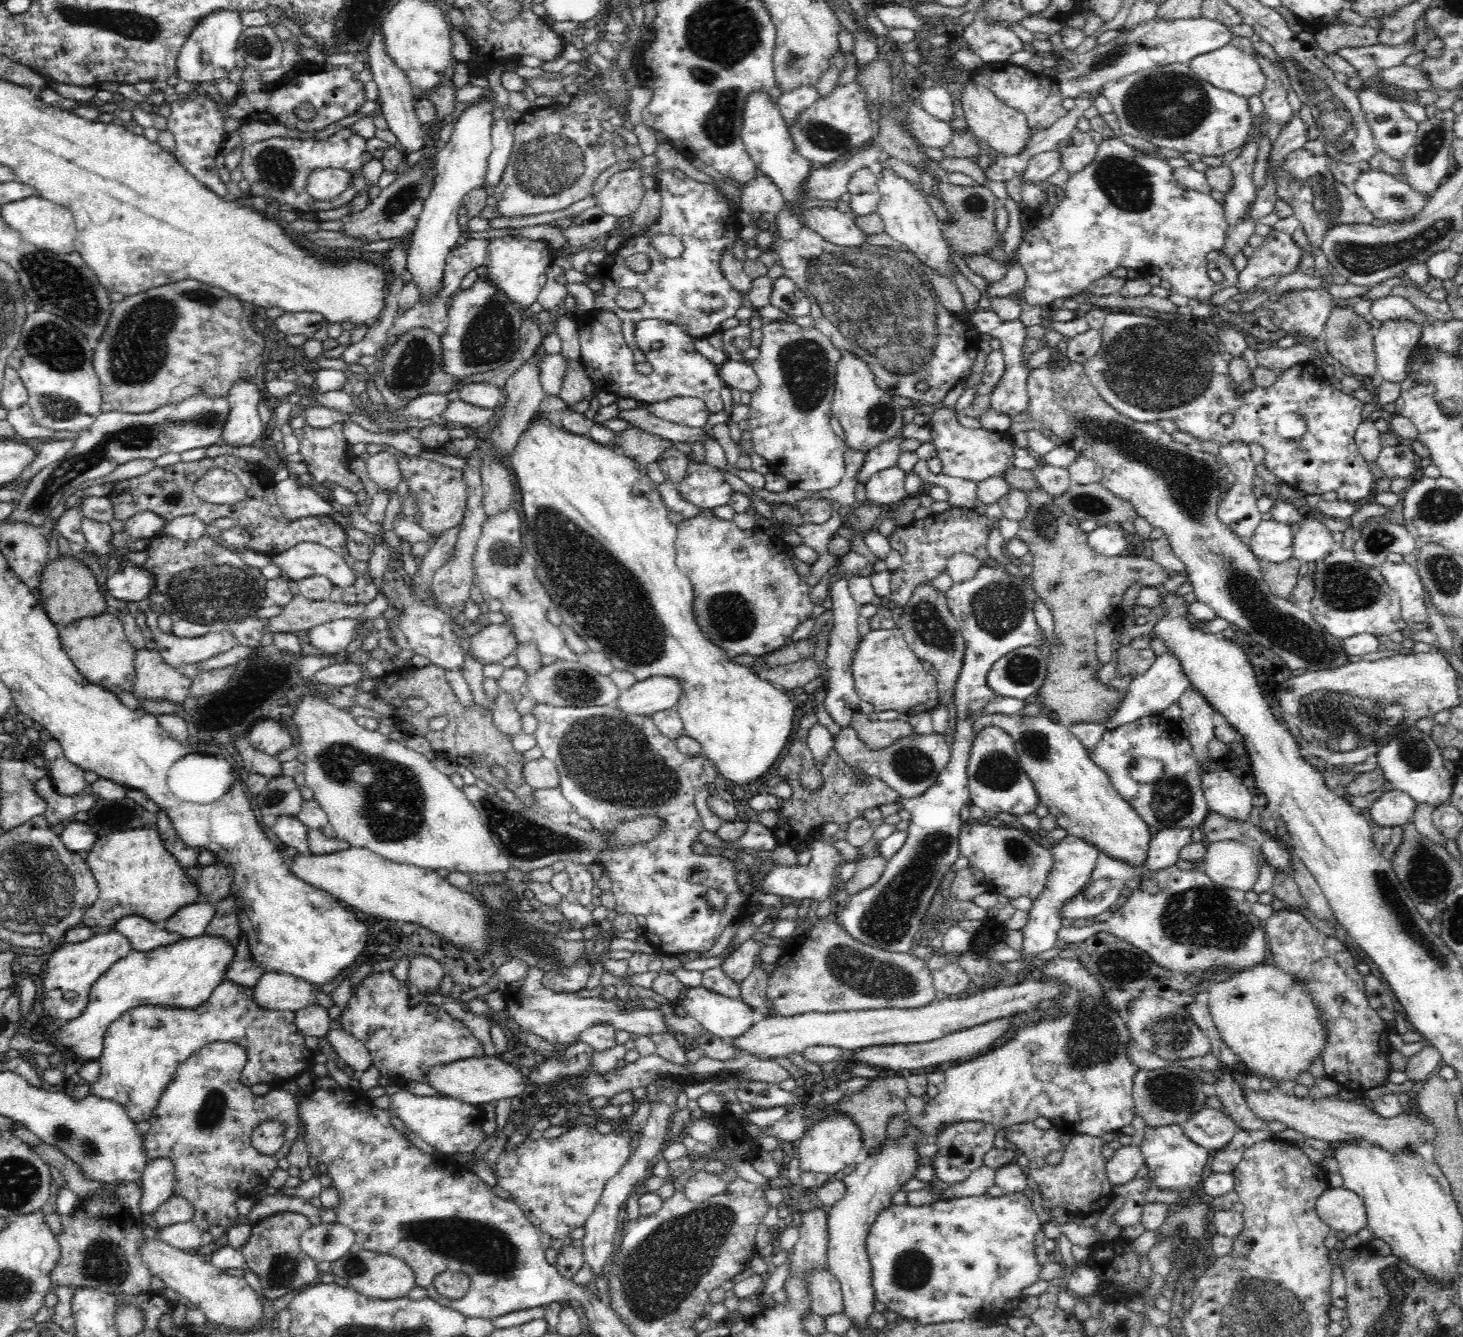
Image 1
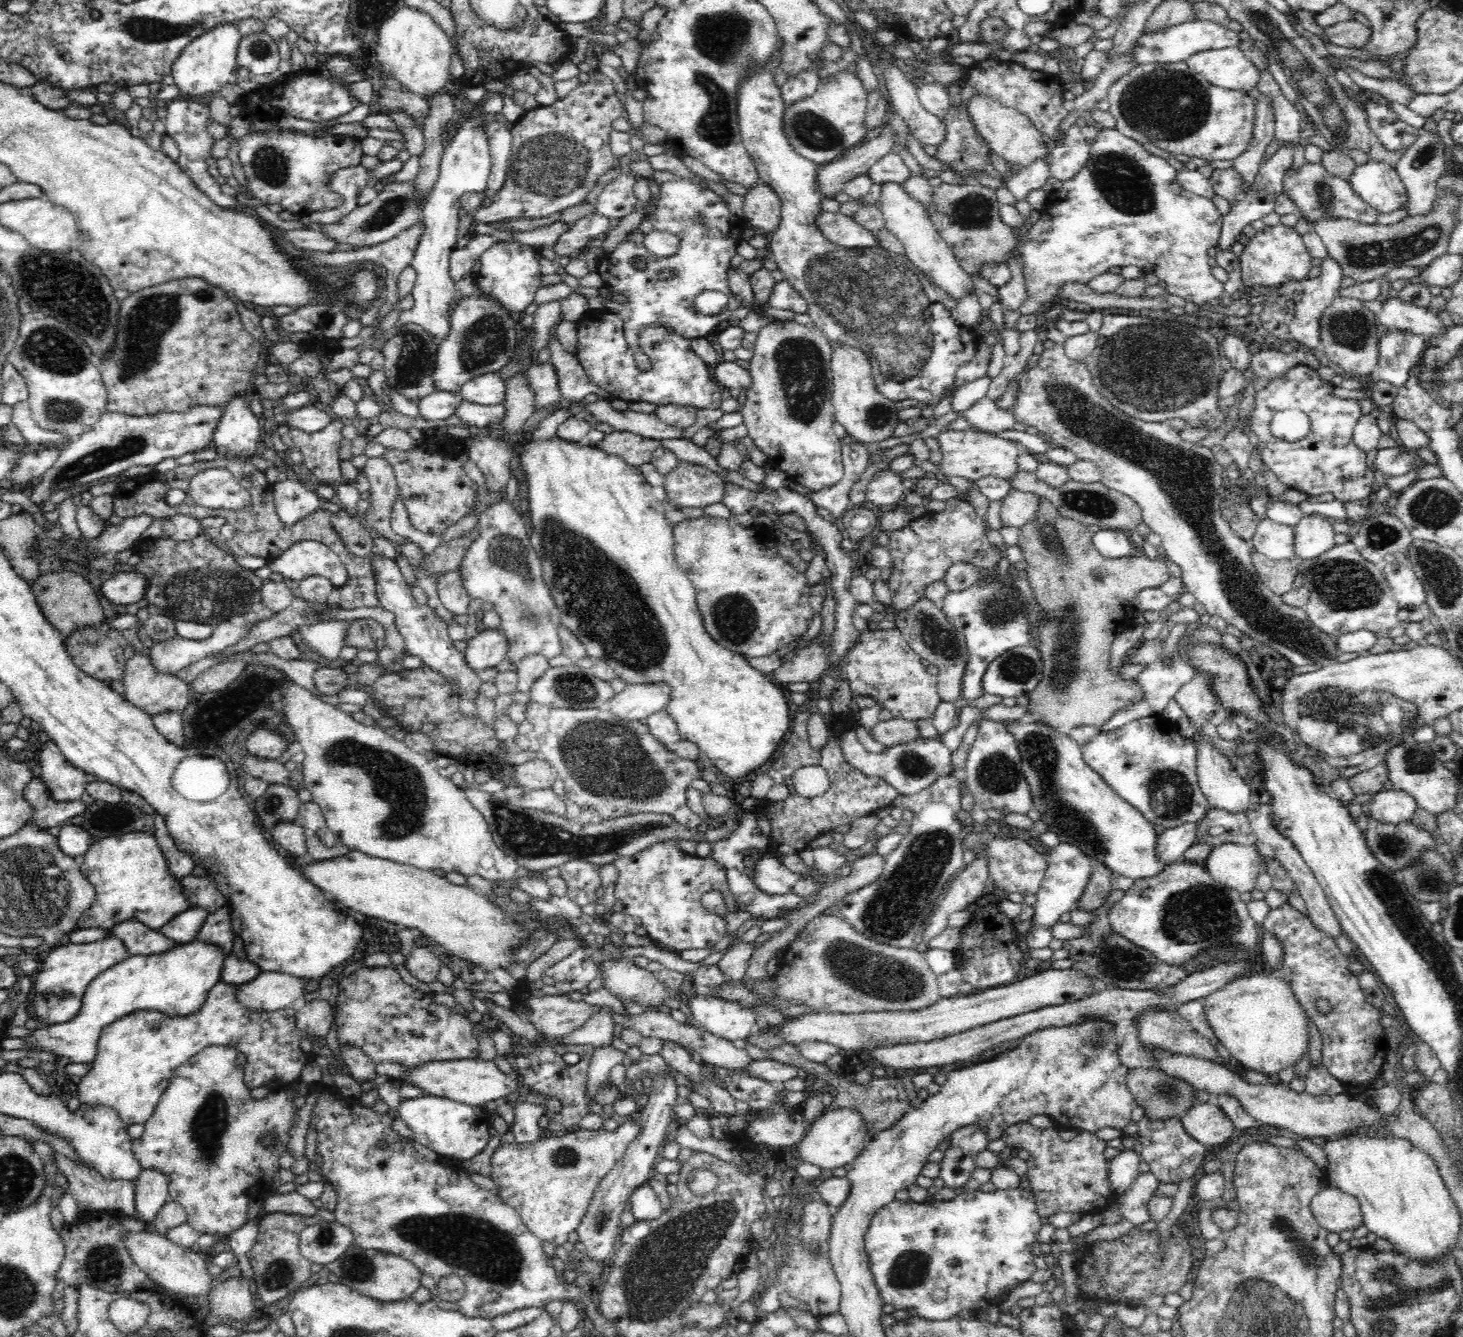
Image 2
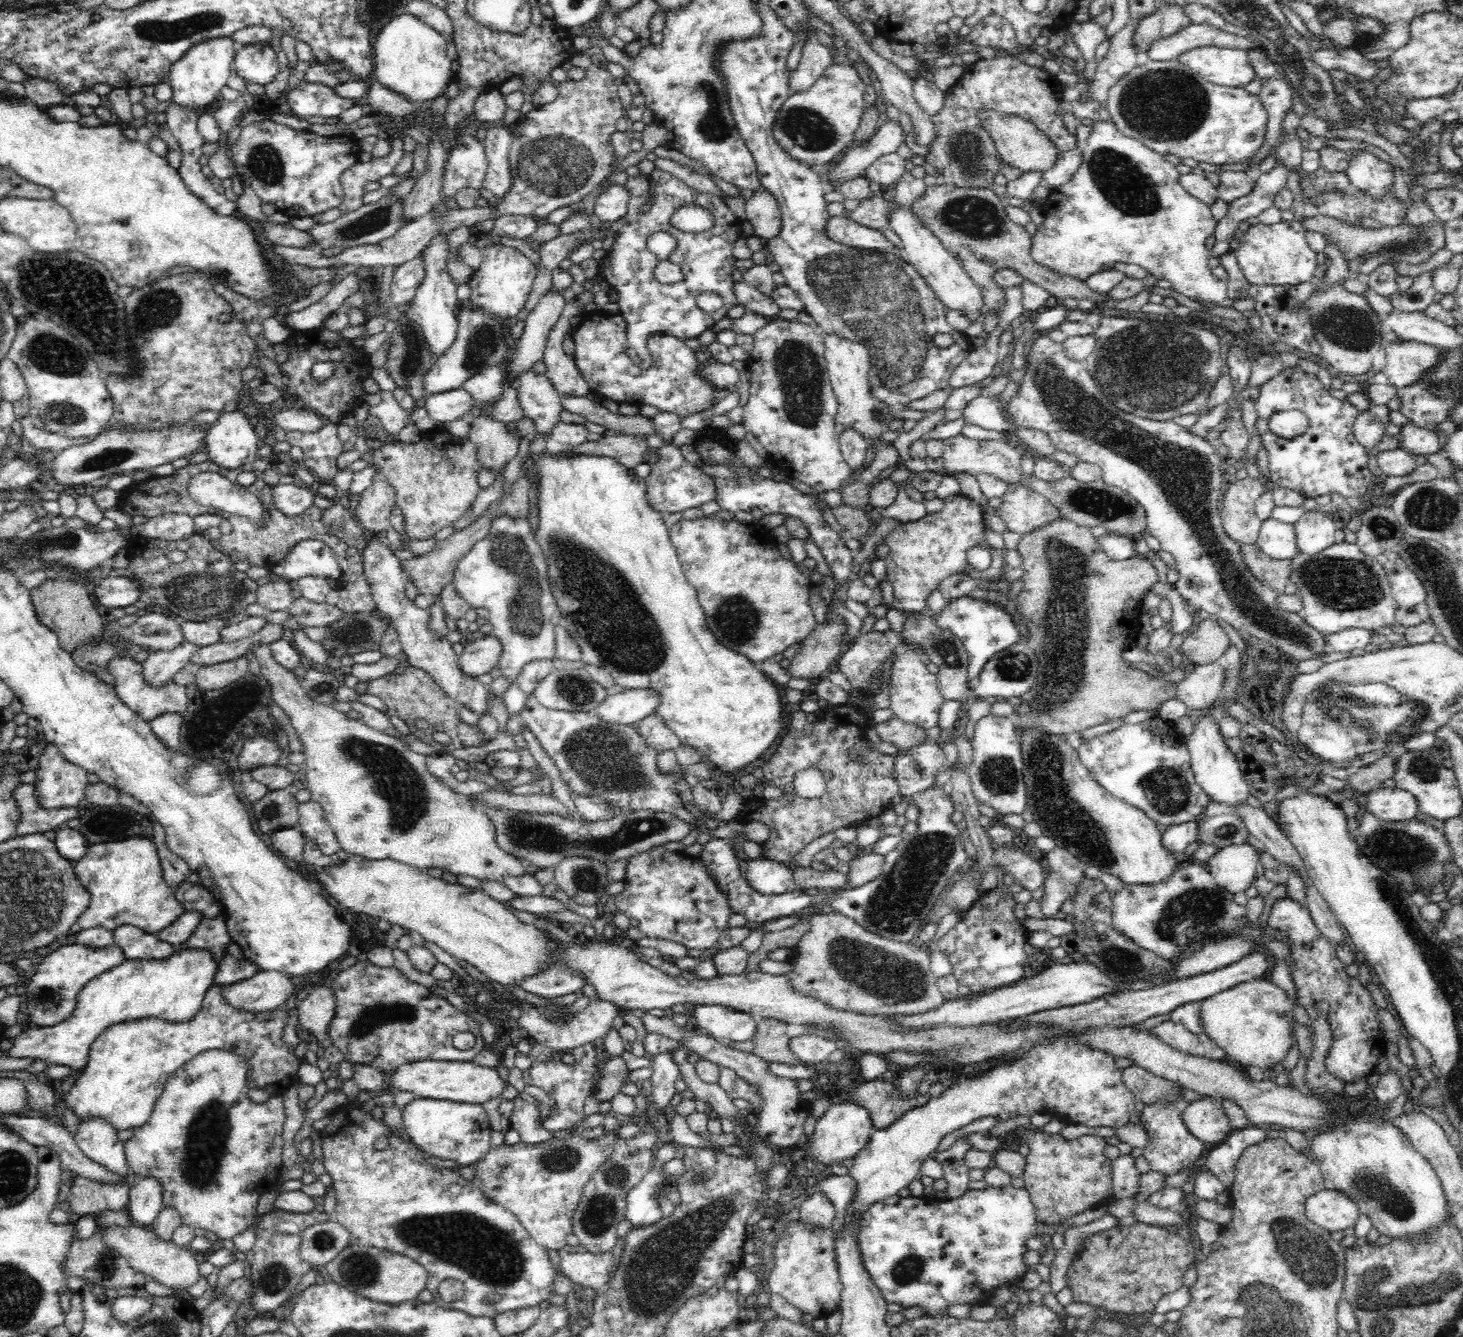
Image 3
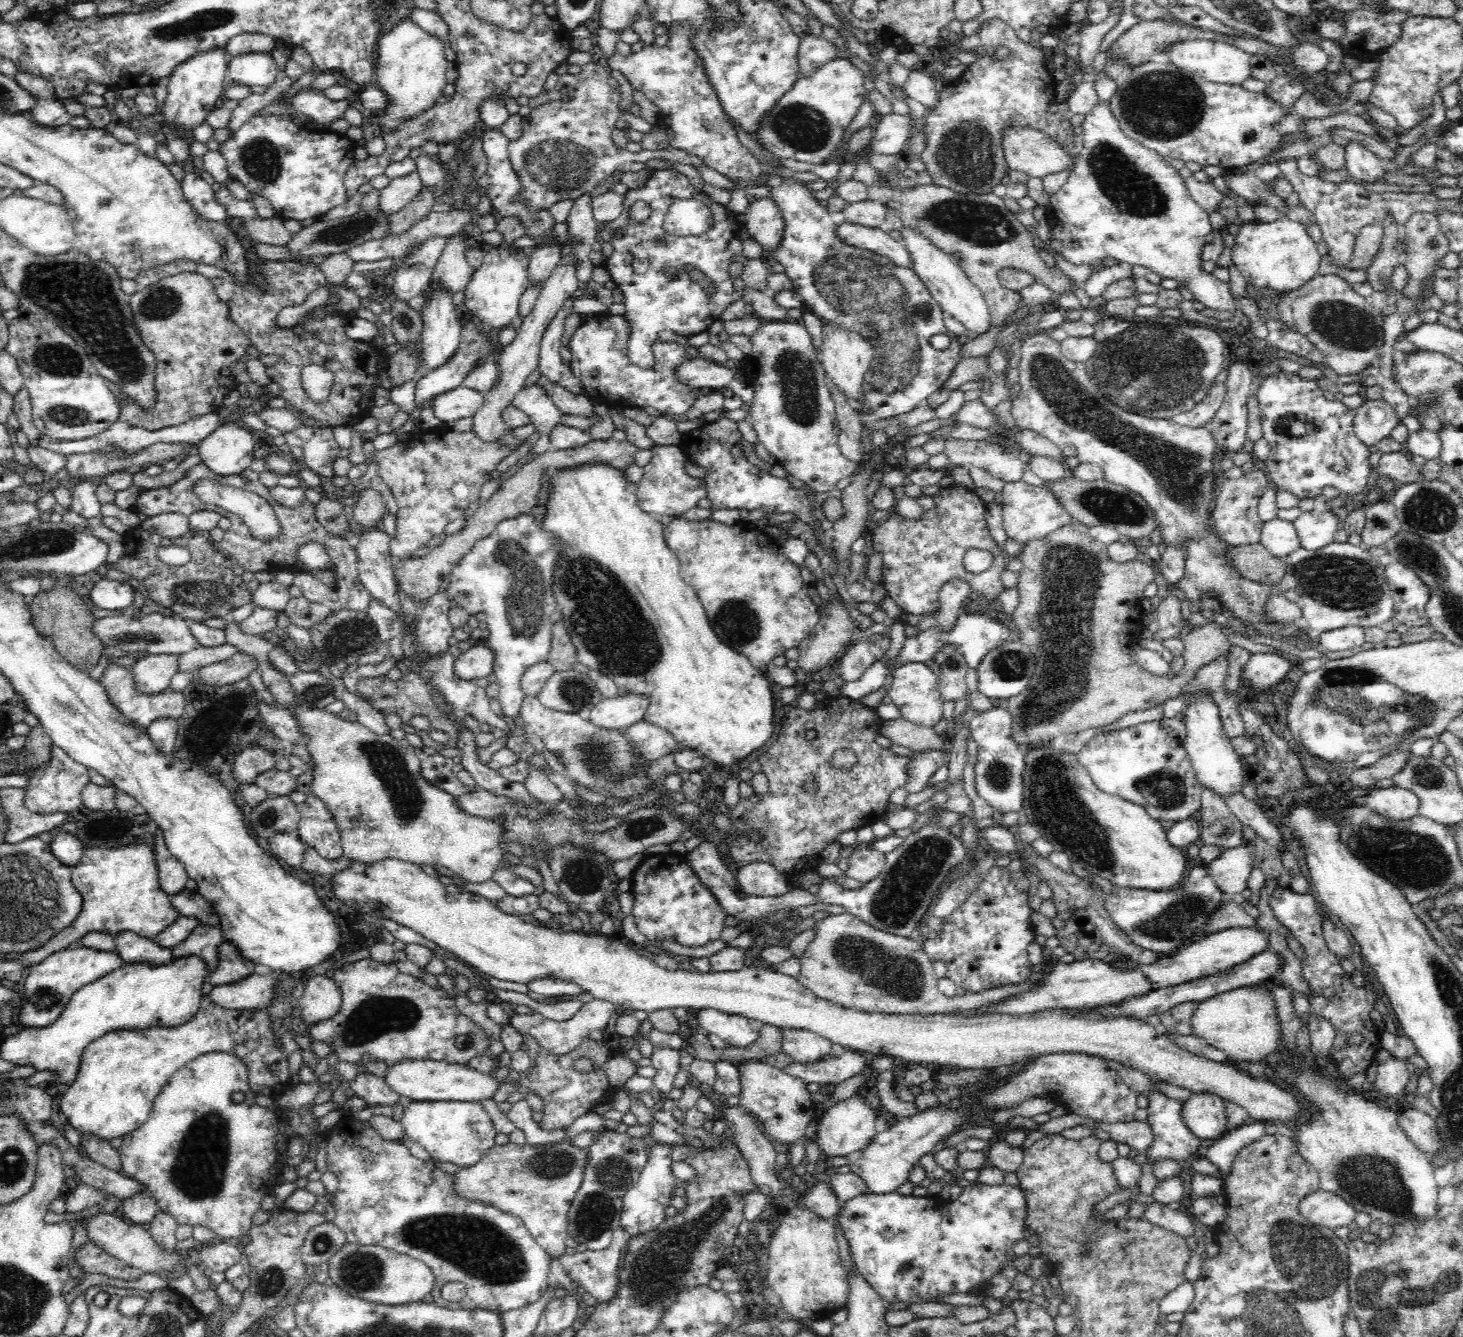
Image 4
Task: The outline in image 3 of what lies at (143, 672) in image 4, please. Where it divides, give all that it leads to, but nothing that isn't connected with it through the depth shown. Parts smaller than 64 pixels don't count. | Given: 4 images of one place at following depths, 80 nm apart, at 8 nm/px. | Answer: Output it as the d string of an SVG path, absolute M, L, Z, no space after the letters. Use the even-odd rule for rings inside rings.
M188 641L188 644L184 644L180 648L151 652L147 659L142 662L144 681L152 686L165 685L188 664L188 660L200 648L200 646Z

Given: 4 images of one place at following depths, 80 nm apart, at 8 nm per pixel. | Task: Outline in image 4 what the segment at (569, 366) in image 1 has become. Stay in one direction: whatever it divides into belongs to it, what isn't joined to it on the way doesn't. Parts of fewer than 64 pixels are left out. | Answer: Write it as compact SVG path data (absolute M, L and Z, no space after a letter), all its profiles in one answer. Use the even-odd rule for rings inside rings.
M573 297L566 298L557 310L553 318L549 320L545 327L544 334L541 335L541 348L538 358L537 368L550 382L562 386L573 394L584 393L581 383L574 377L569 364L564 364L561 358L562 334L564 334L564 322L572 314Z

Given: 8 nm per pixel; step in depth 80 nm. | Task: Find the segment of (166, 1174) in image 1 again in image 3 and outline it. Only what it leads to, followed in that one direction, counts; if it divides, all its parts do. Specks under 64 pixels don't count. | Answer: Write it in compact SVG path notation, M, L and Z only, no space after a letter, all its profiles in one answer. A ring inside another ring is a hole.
M152 1177L133 1179L127 1206L127 1212L133 1224L152 1224L164 1207L160 1181L153 1180Z

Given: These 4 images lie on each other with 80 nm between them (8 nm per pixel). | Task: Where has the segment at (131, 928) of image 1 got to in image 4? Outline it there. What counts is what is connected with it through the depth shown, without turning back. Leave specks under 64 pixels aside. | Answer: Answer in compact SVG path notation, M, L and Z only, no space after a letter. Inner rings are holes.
M122 932L115 936L115 950L125 964L160 966L167 965L173 959L172 949L160 948L154 939L140 937L132 932Z

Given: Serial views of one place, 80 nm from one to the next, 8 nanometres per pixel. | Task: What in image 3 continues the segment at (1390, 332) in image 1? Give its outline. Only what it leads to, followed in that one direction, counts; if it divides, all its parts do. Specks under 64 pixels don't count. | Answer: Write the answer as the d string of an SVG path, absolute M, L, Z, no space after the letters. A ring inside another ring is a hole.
M1399 338L1396 342L1386 346L1386 366L1384 366L1382 373L1386 376L1390 385L1398 390L1406 388L1406 386L1410 386L1410 384L1414 384L1414 382L1426 376L1426 373L1436 367L1442 358L1444 356L1440 349L1424 343Z

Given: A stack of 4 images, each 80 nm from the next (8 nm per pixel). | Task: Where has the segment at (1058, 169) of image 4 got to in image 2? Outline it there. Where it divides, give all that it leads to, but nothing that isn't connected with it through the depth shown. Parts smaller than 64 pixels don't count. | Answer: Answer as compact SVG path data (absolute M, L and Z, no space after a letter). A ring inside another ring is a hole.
M988 96L972 98L968 109L970 109L971 121L974 122L977 133L987 142L989 148L994 150L994 153L1000 155L1010 165L1026 168L1040 161L1049 162L1051 150L1046 137L1024 114L1017 112L1016 109L1006 109Z

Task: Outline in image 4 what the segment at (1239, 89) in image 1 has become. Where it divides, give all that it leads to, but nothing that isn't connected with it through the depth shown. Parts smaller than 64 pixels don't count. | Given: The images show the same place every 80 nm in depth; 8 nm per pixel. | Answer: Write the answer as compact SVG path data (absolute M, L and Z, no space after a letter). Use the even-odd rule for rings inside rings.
M1178 39L1177 42L1170 43L1164 52L1169 56L1169 64L1192 73L1198 73L1202 78L1216 84L1240 85L1252 74L1250 71L1251 54L1221 40Z

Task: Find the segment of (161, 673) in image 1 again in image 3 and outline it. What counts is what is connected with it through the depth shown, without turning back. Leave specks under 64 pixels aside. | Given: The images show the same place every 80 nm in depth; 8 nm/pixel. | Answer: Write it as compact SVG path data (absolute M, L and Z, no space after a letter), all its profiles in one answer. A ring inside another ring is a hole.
M132 657L112 658L106 669L115 678L115 685L112 685L112 688L116 691L118 699L130 707L141 720L150 722L164 713L182 714L188 706L186 686L176 684L172 680L162 686L148 685L144 681L142 663L134 661Z

